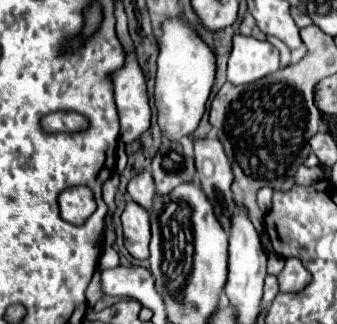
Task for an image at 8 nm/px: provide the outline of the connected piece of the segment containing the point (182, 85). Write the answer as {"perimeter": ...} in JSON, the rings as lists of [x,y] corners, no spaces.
{"perimeter":[[[183,17],[167,19],[161,25],[161,31],[163,33],[159,37],[155,107],[163,137],[177,143],[183,137],[191,137],[195,133],[205,113],[205,103],[215,81],[215,55],[195,35],[191,25]]]}

